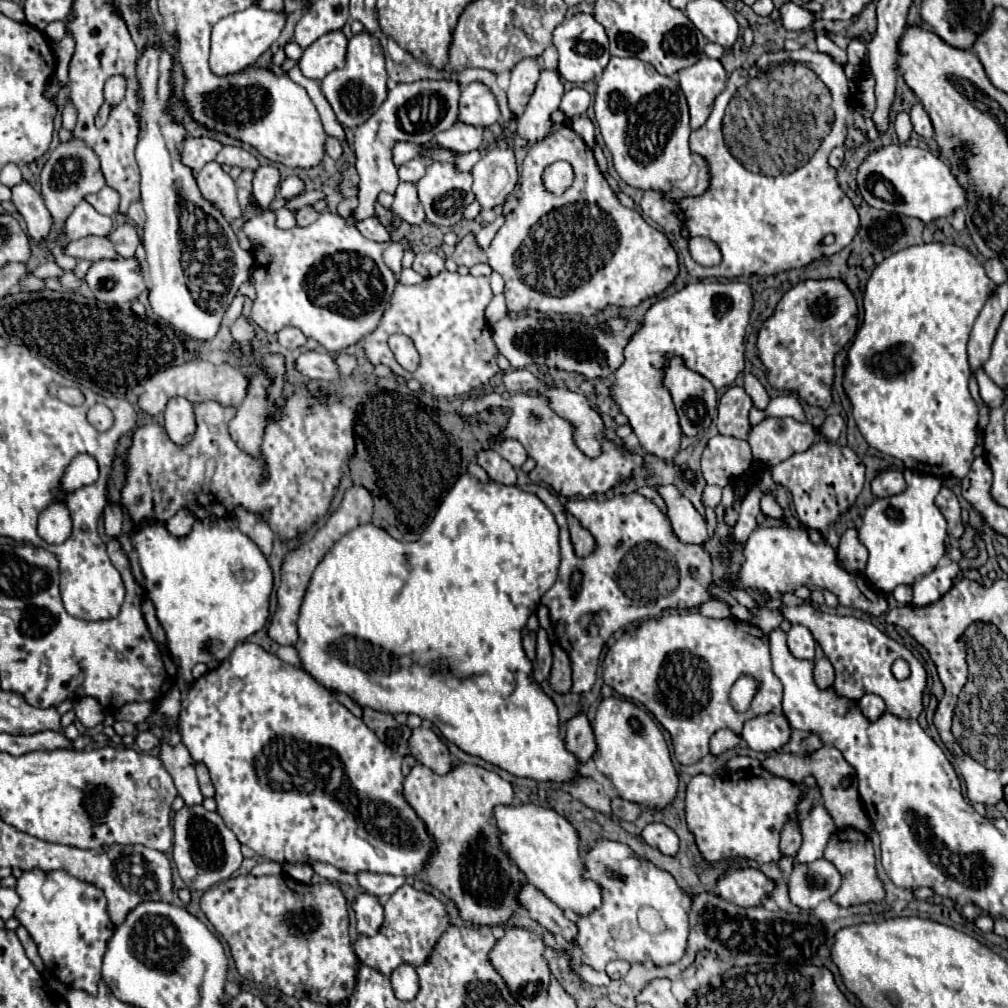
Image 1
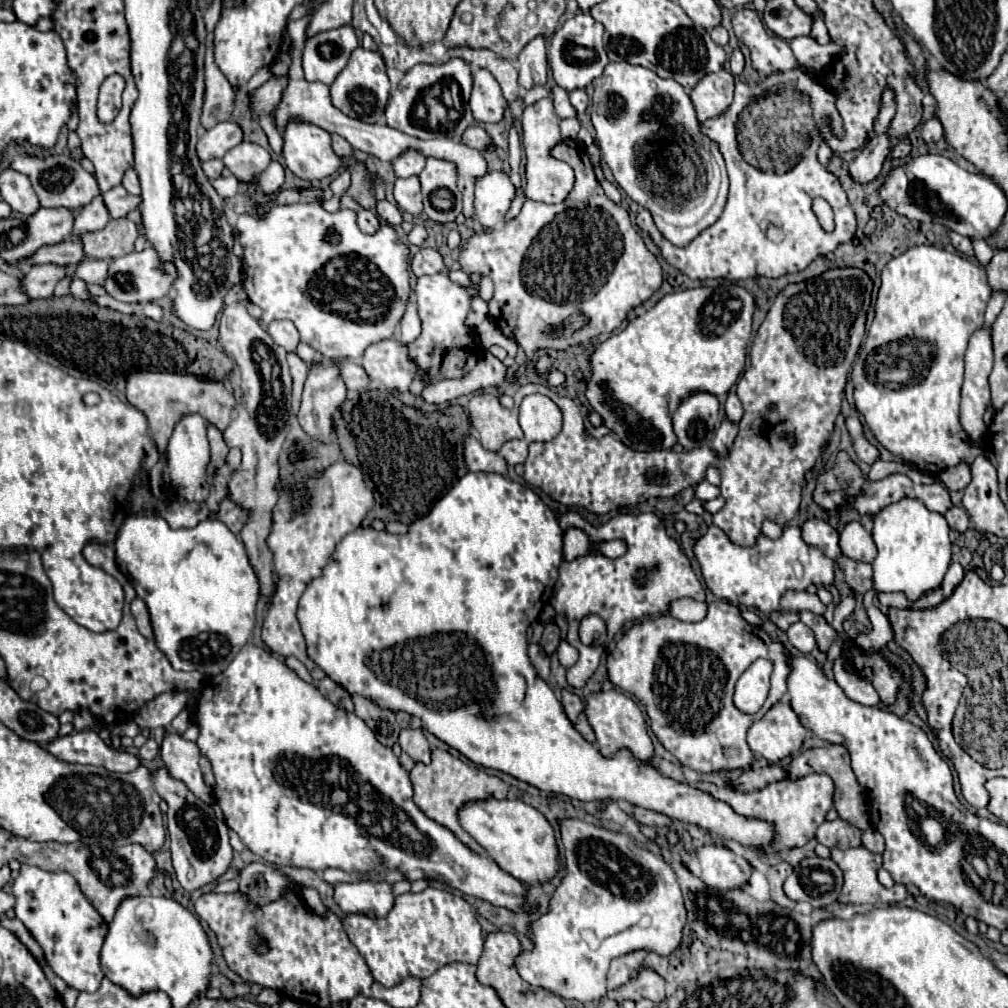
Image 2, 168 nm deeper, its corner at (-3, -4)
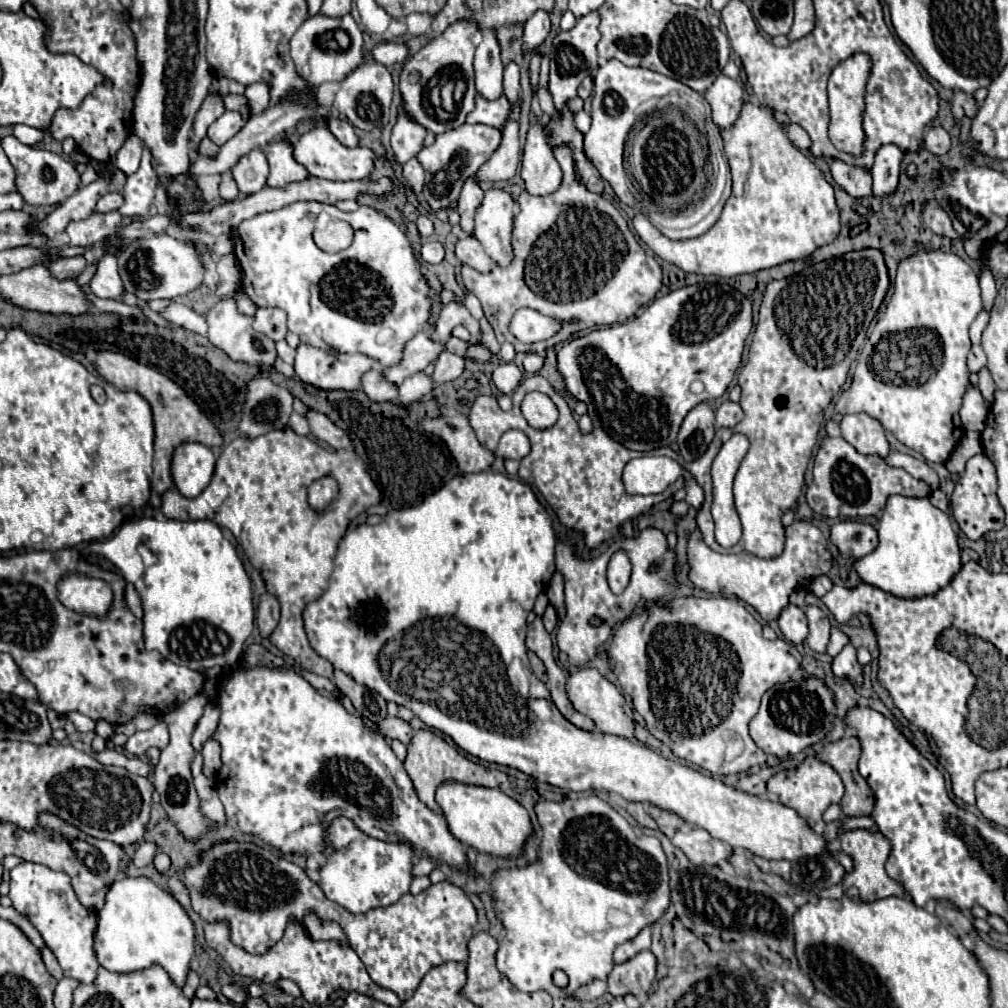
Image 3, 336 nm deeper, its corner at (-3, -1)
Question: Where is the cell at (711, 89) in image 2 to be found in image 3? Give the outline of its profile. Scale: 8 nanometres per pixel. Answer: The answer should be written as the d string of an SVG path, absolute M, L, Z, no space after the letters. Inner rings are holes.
M719 75L713 85L705 91L705 99L711 105L713 111L713 121L719 129L729 127L743 105L743 87L735 81L729 79L727 75Z

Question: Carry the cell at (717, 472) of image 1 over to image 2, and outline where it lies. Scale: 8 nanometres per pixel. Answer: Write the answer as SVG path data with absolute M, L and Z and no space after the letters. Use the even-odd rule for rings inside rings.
M723 420L717 434L715 434L715 440L713 440L713 448L719 452L719 454L727 454L727 448L731 448L735 436L737 436L737 430L739 426L731 420Z

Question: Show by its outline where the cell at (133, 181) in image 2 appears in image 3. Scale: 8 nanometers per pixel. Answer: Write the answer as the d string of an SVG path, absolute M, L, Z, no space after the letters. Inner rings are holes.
M131 135L131 139L127 139L127 143L119 149L119 153L115 155L113 163L119 171L123 171L125 175L133 175L139 169L139 161L141 161L141 153L143 153L143 145L141 141Z

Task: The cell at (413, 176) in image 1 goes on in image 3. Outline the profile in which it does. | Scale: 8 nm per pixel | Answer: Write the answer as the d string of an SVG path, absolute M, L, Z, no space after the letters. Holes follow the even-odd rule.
M405 115L397 117L397 123L391 135L391 147L395 153L395 161L399 165L405 165L409 159L417 157L417 153L425 147L423 145L425 133L427 131L423 127L419 127L417 123L411 123L411 119L407 119Z

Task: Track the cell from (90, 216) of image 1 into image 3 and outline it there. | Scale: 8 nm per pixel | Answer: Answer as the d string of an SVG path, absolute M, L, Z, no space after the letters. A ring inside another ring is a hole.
M105 193L97 205L95 205L95 213L109 213L109 211L117 211L123 205L123 197L119 193Z

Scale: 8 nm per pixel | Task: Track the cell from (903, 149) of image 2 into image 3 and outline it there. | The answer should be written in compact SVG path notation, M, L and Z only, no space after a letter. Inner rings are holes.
M883 145L871 167L873 175L873 195L883 197L895 191L899 183L899 165L903 159L903 151L897 145Z

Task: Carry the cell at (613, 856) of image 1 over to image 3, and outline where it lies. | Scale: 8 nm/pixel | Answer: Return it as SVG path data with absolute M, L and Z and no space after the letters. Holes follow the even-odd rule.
M591 795L591 797L583 797L583 799L565 799L561 803L553 803L553 801L539 801L535 805L537 811L537 819L543 827L543 843L541 843L541 861L529 865L527 869L505 869L505 871L497 871L493 875L493 899L495 899L495 911L499 915L499 919L503 921L507 935L503 941L499 941L499 951L497 951L497 967L501 973L505 973L509 977L509 981L519 989L519 991L547 991L551 997L563 997L563 999L573 999L575 991L587 983L593 983L595 979L603 979L607 981L611 969L613 969L613 951L617 945L633 939L639 935L639 931L643 927L649 927L653 923L657 923L665 911L671 905L671 889L669 889L669 873L667 873L667 859L665 853L661 849L661 843L655 837L647 837L637 833L625 817L621 817L611 805L607 805L605 801L601 801L599 797ZM555 969L563 969L569 975L569 987L567 989L559 989L551 983L551 973Z

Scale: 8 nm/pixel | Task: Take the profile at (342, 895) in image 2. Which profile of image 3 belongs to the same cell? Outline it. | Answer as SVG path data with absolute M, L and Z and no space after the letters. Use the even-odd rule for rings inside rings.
M335 819L327 829L327 865L321 867L321 889L327 899L343 905L351 913L365 913L375 907L387 907L403 893L411 883L413 849L403 843L385 843L363 835L349 819Z

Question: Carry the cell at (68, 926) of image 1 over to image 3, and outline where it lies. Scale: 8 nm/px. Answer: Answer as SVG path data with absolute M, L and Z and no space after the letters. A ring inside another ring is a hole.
M23 861L11 869L9 897L13 901L13 907L37 927L45 945L55 953L63 969L63 975L77 979L79 983L93 983L99 969L95 949L93 949L97 913L83 907L77 901L69 875L57 873L45 865Z

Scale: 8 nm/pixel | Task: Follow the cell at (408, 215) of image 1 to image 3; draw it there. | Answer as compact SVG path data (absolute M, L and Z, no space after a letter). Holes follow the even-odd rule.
M411 159L403 165L403 179L407 181L407 185L411 187L411 191L415 195L421 193L421 187L423 187L423 167L419 165L417 159Z

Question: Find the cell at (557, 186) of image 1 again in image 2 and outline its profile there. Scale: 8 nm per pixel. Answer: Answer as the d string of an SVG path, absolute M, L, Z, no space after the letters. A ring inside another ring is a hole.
M543 98L535 102L531 108L525 108L523 112L523 146L527 154L527 166L525 166L525 176L527 176L527 186L525 194L531 200L539 200L545 204L559 204L567 198L567 194L573 188L575 174L571 166L567 166L561 160L555 160L551 156L551 148L561 142L561 132L559 132L559 118L553 110L553 100Z

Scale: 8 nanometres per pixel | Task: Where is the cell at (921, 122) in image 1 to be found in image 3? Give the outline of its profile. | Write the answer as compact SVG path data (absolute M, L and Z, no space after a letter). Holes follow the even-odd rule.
M941 125L931 127L931 129L925 133L923 141L925 141L925 147L927 147L931 153L935 153L935 155L947 153L947 151L949 151L949 145L951 145L949 133L947 133Z

